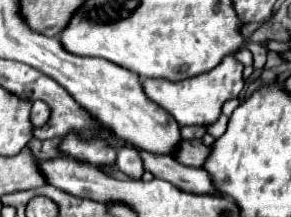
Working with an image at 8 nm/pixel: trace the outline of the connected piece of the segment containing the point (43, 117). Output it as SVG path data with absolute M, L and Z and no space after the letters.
M33 103L31 107L31 123L33 125L45 125L49 121L49 115L51 115L51 109L45 105L45 103Z

